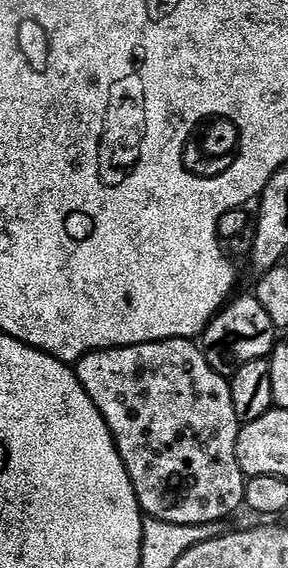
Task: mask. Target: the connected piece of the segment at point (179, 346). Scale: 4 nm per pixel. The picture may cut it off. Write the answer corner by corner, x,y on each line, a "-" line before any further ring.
166,338
160,342
142,342
136,346
114,346
111,350
94,350
89,352
78,362
74,363
73,369
75,375
81,380
81,384
85,388
85,392
89,392
89,400
93,400
93,404
97,404
97,408
101,412
101,416
107,421
107,427
111,430
111,435
115,437
115,447
119,450
121,460
125,464
125,468
131,477
131,483
135,489
135,495
139,501
139,508
144,515
149,518
156,518
157,520
165,520
169,524
185,524
186,526
209,526
212,524
222,523
222,518
227,518
235,509
240,509
243,506
243,488
245,485
245,476
241,472
241,468
237,464
237,436
239,435
240,421
237,412
233,412
233,392
231,391
230,381
224,375
218,374
209,364
209,360
205,360
202,349
192,339
189,338

